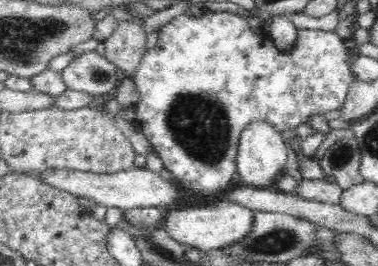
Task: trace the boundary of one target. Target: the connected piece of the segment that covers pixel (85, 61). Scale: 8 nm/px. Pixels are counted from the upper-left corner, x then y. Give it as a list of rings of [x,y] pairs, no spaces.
[[[91,50],[75,56],[61,72],[61,77],[69,90],[94,97],[113,92],[119,86],[116,74],[118,69],[106,56]]]

